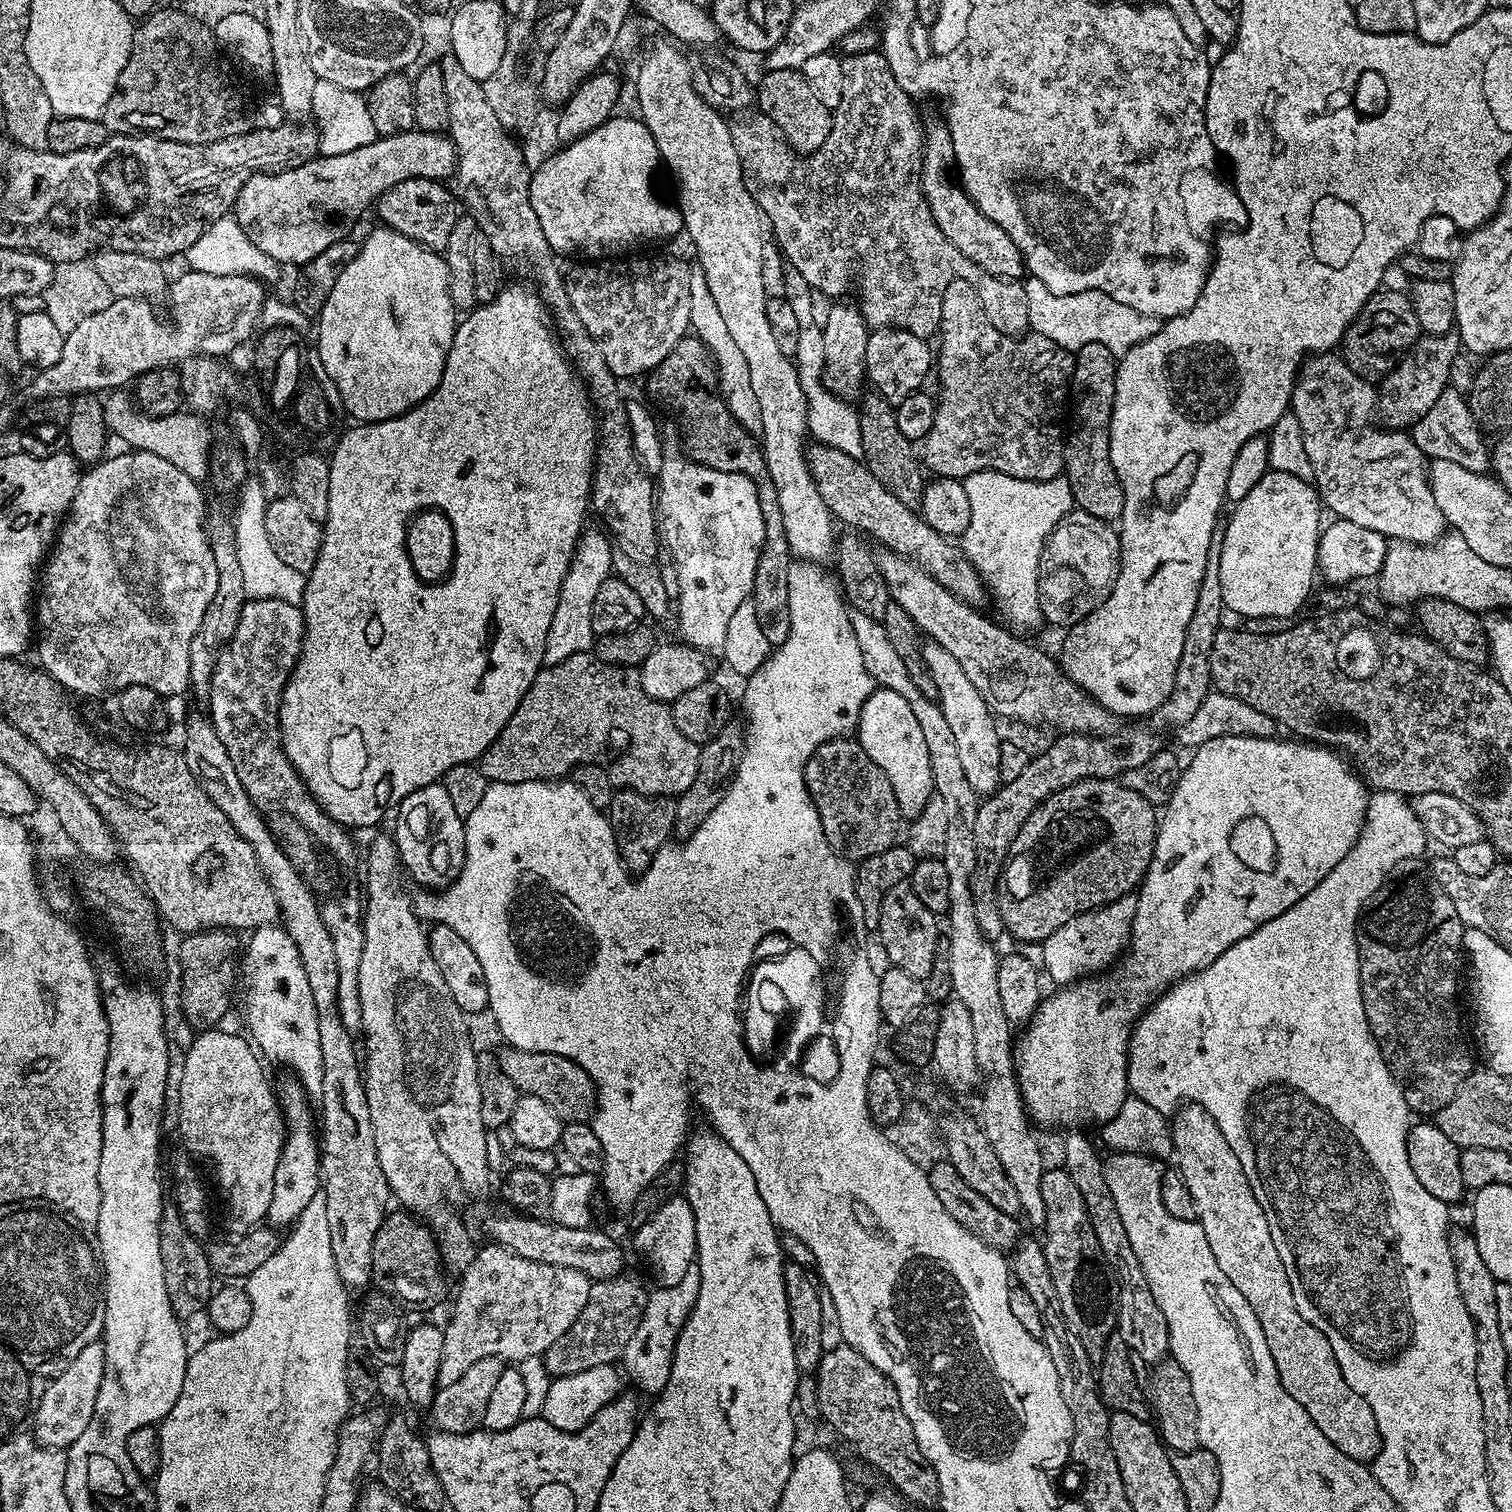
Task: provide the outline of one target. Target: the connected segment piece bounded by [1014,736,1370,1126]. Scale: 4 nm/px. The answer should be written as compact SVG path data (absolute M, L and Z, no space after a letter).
M1227 736L1226 738L1214 738L1210 742L1201 744L1191 753L1192 761L1183 765L1180 773L1180 781L1169 798L1163 805L1162 815L1158 820L1156 841L1154 842L1154 854L1150 858L1150 866L1146 870L1144 880L1140 883L1138 895L1134 900L1132 914L1132 934L1126 945L1126 951L1122 956L1124 964L1124 976L1108 976L1093 974L1087 978L1081 978L1075 984L1070 984L1056 990L1053 996L1045 995L1040 1005L1036 1007L1036 1013L1028 1021L1024 1032L1019 1034L1014 1044L1014 1061L1016 1064L1016 1081L1020 1084L1020 1093L1024 1099L1024 1107L1028 1115L1037 1125L1040 1124L1072 1124L1068 1126L1084 1126L1080 1124L1096 1123L1103 1126L1107 1120L1114 1118L1118 1110L1122 1110L1122 1102L1130 1095L1128 1090L1128 1043L1132 1037L1132 1025L1140 1019L1140 1013L1152 1003L1154 997L1165 991L1169 986L1200 972L1214 958L1226 954L1234 942L1246 938L1258 926L1270 922L1270 918L1278 918L1294 902L1306 898L1346 854L1358 842L1358 834L1364 825L1364 815L1368 809L1369 789L1363 780L1354 771L1351 763L1341 753L1323 746L1317 746L1311 742L1297 742L1292 740L1280 740L1281 738L1269 738L1267 736Z

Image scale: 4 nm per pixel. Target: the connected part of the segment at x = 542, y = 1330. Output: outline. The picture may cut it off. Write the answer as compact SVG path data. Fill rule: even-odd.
M488 1242L485 1245L485 1248L481 1247L477 1251L476 1257L468 1263L468 1267L463 1269L461 1276L464 1277L460 1280L460 1290L456 1294L456 1305L452 1308L452 1317L449 1318L448 1324L443 1325L442 1362L438 1366L438 1378L436 1379L437 1385L442 1388L458 1382L458 1378L462 1378L462 1374L466 1374L466 1370L470 1370L470 1366L474 1366L474 1362L478 1362L478 1358L496 1356L505 1362L519 1362L531 1356L543 1357L545 1350L554 1346L554 1342L558 1342L558 1338L562 1338L562 1334L566 1334L566 1330L570 1330L570 1326L574 1326L574 1318L578 1318L578 1314L582 1314L582 1306L586 1306L586 1298L590 1298L593 1281L589 1280L586 1274L582 1274L578 1270L570 1270L566 1266L546 1266L542 1262L530 1262L498 1244Z

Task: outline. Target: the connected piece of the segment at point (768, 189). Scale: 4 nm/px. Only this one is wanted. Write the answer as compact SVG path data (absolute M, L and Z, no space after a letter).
M879 50L854 52L845 55L841 59L840 65L842 66L842 102L838 102L838 106L832 112L832 129L826 142L817 152L794 154L791 146L788 145L787 138L782 134L782 130L778 130L778 126L774 126L771 118L763 114L755 114L756 116L750 117L749 120L740 120L737 124L731 125L734 150L738 150L738 158L742 162L746 190L750 190L750 194L756 199L756 205L760 207L763 219L770 225L771 235L772 232L776 235L776 240L780 243L785 258L788 259L787 263L794 270L798 270L798 274L802 274L802 278L806 278L808 285L817 293L825 292L826 295L832 296L835 292L847 290L848 275L852 272L852 263L857 260L860 263L861 300L859 300L858 307L864 320L868 323L869 329L872 330L901 328L915 336L935 337L940 331L942 294L946 294L946 286L950 286L950 282L955 280L965 280L970 282L970 286L974 286L974 290L978 294L978 302L982 302L982 310L986 310L986 318L990 318L990 326L994 326L994 330L1017 338L1025 335L1030 328L1028 322L1030 315L1029 307L1026 306L1026 290L1023 283L1020 280L1003 280L992 276L986 270L982 270L982 266L970 262L970 258L966 258L966 254L962 254L958 250L958 246L954 246L954 242L950 242L950 238L946 238L946 234L942 234L942 230L938 230L938 222L934 222L934 214L920 190L919 183L915 179L908 180L908 160L919 162L924 159L924 129L921 117L916 117L916 108L912 105L915 104L913 97L907 96L902 90L902 86L898 86L883 52Z

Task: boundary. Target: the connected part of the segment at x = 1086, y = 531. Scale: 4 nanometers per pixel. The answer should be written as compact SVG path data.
M1079 510L1067 512L1058 522L1055 530L1048 535L1044 543L1044 552L1040 556L1040 573L1038 574L1038 594L1040 595L1040 615L1052 624L1071 626L1086 618L1110 594L1120 569L1120 534L1109 521L1094 518Z

